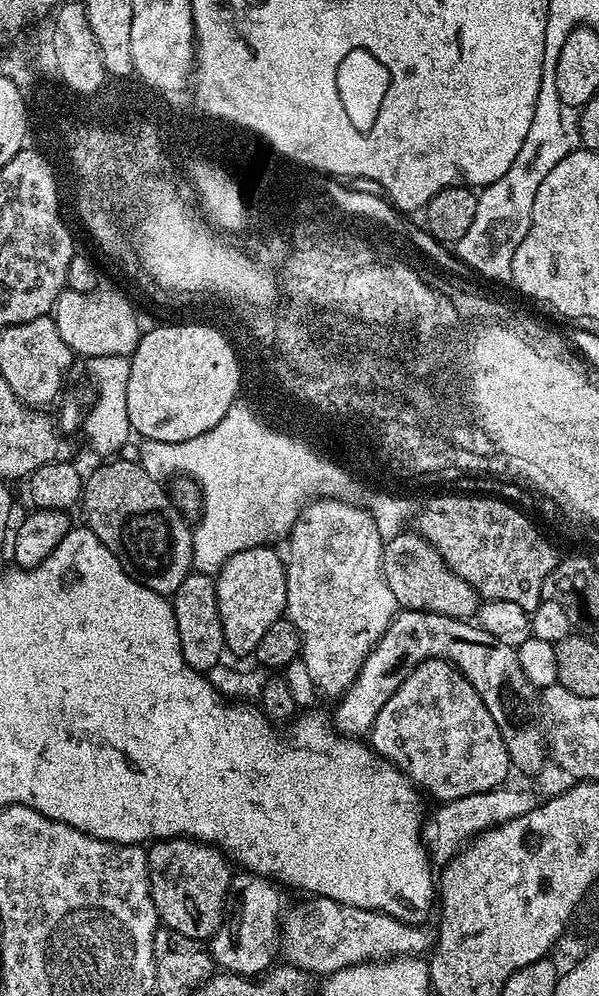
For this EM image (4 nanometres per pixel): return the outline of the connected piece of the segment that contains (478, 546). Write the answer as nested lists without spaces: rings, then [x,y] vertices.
[[[473,495],[436,496],[433,500],[426,501],[424,509],[421,512],[419,509],[415,517],[415,531],[428,540],[434,550],[438,550],[450,570],[461,576],[479,597],[485,601],[514,602],[531,614],[542,601],[542,582],[546,582],[546,578],[555,570],[558,555],[556,556],[555,550],[552,549],[551,542],[532,525],[533,517],[521,511],[516,504],[495,495]]]

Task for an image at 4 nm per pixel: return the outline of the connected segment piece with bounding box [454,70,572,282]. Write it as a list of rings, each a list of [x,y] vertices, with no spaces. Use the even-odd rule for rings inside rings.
[[[548,71],[545,73],[544,85],[538,90],[529,133],[526,134],[517,157],[498,181],[485,185],[479,191],[474,219],[470,222],[465,237],[460,238],[454,246],[458,259],[473,268],[477,275],[504,282],[511,279],[514,251],[530,228],[534,196],[538,192],[538,186],[549,172],[554,170],[554,166],[572,150],[562,114],[564,107],[561,98],[558,97],[557,72]]]

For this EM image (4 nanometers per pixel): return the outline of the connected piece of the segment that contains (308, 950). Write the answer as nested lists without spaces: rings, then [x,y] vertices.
[[[325,896],[304,898],[297,908],[283,913],[278,929],[278,952],[287,963],[309,974],[327,974],[352,964],[383,962],[397,956],[419,957],[433,947],[427,927],[403,924],[381,912],[346,906]]]

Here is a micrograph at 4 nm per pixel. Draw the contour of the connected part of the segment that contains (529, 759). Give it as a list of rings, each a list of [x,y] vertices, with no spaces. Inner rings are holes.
[[[422,610],[397,611],[392,617],[390,626],[386,626],[386,634],[370,650],[366,662],[362,662],[362,670],[358,670],[358,678],[345,690],[343,696],[335,701],[336,716],[334,727],[341,736],[353,738],[363,737],[371,733],[374,718],[378,718],[378,710],[402,686],[402,682],[422,662],[427,660],[445,660],[452,664],[478,690],[478,698],[486,702],[486,710],[490,710],[490,718],[498,726],[502,738],[506,742],[508,758],[513,769],[520,772],[540,772],[546,760],[546,744],[542,732],[528,721],[532,712],[532,699],[537,699],[538,689],[532,685],[530,678],[522,670],[518,662],[515,648],[498,642],[493,634],[488,633],[476,622],[455,620],[452,616],[443,616],[437,612]]]

